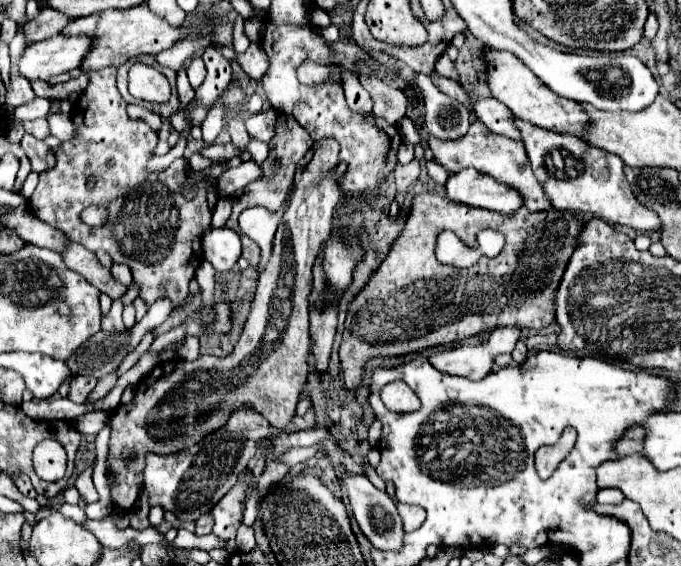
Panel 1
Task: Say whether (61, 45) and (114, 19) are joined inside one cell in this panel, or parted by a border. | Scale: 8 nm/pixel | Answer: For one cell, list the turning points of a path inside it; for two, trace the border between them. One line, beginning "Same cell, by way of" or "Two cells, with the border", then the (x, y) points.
Two cells, with the border (60, 33), (64, 36), (86, 35), (90, 37), (91, 44), (89, 52), (84, 56), (84, 59), (82, 60), (82, 63), (80, 64), (79, 68)

